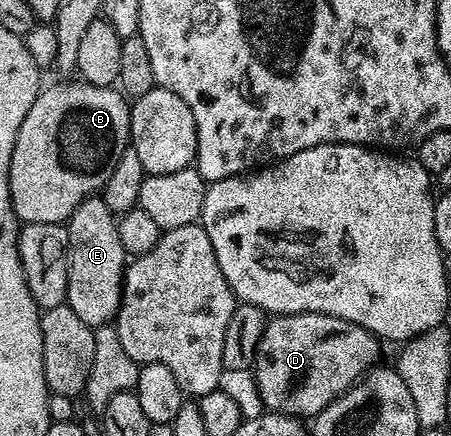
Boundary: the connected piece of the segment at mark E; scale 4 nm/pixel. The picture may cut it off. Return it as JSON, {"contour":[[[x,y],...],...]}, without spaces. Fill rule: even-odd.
{"contour":[[[104,198],[84,199],[67,220],[69,229],[69,280],[65,302],[91,328],[112,324],[121,304],[127,256],[119,241],[118,216],[107,209]]]}

